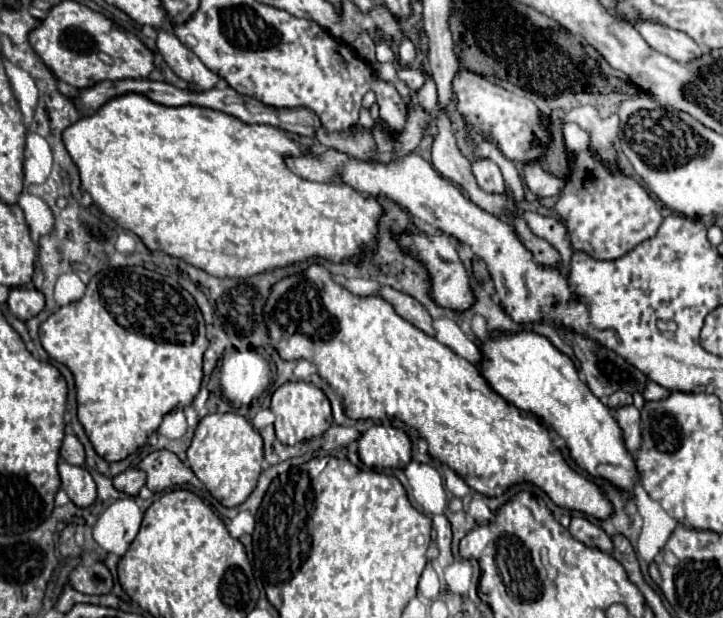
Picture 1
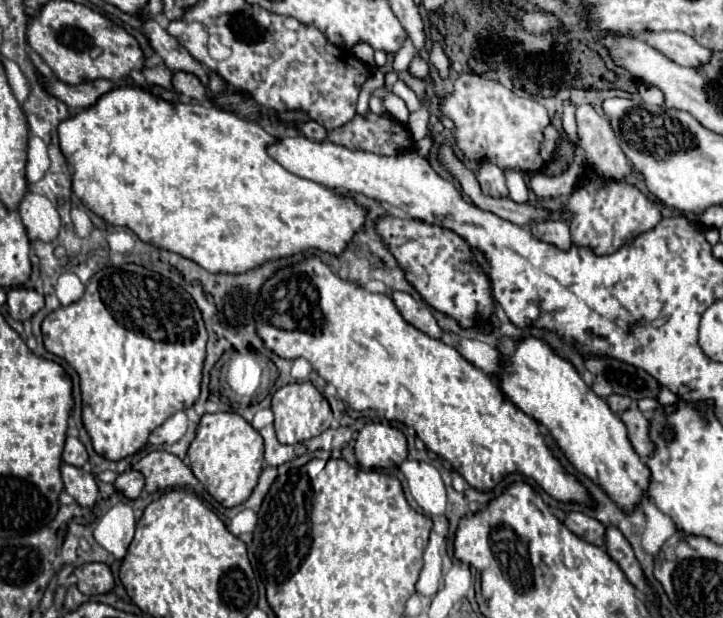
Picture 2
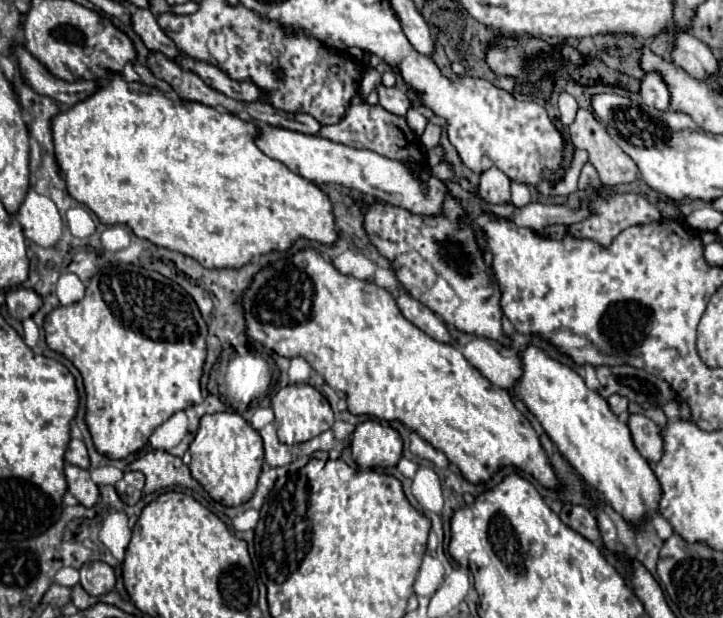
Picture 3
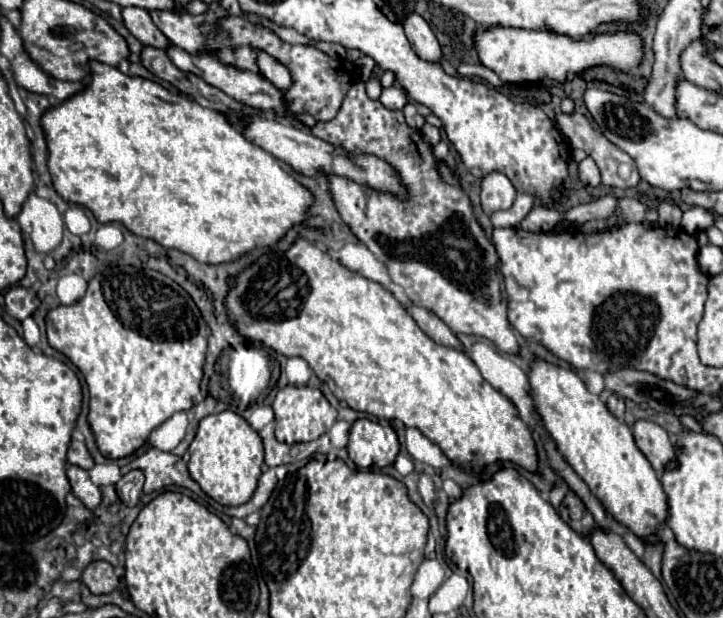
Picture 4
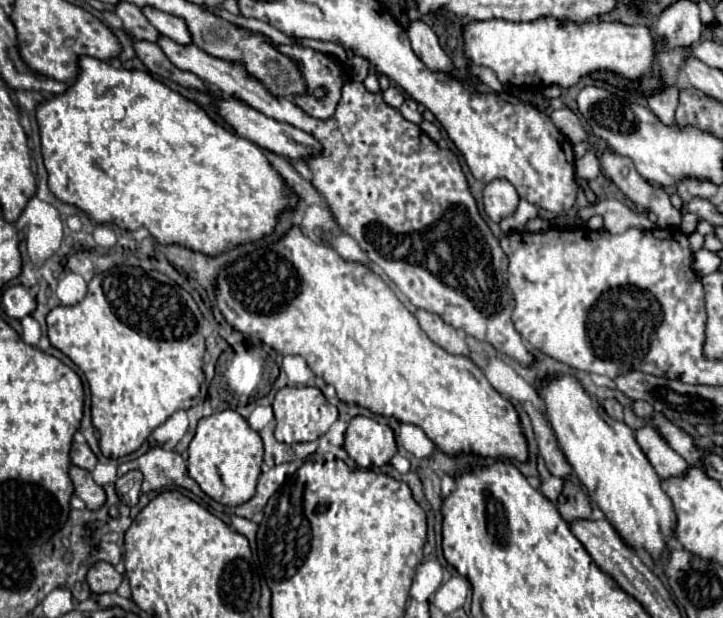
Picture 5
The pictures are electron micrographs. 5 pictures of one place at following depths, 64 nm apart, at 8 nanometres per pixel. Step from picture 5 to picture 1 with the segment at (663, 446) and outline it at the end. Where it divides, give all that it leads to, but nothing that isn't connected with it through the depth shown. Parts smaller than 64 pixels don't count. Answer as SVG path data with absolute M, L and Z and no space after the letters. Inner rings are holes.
M622 406L612 410L618 426L622 428L624 446L630 454L636 454L636 448L640 448L640 412L634 406Z

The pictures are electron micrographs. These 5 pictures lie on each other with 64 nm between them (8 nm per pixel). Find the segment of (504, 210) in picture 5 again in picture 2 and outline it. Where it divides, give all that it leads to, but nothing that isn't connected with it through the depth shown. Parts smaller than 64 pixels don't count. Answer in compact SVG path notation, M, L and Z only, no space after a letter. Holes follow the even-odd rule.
M482 162L478 172L478 182L480 182L480 188L484 194L488 196L508 196L508 188L506 188L506 182L504 182L504 172L492 164L492 162Z

